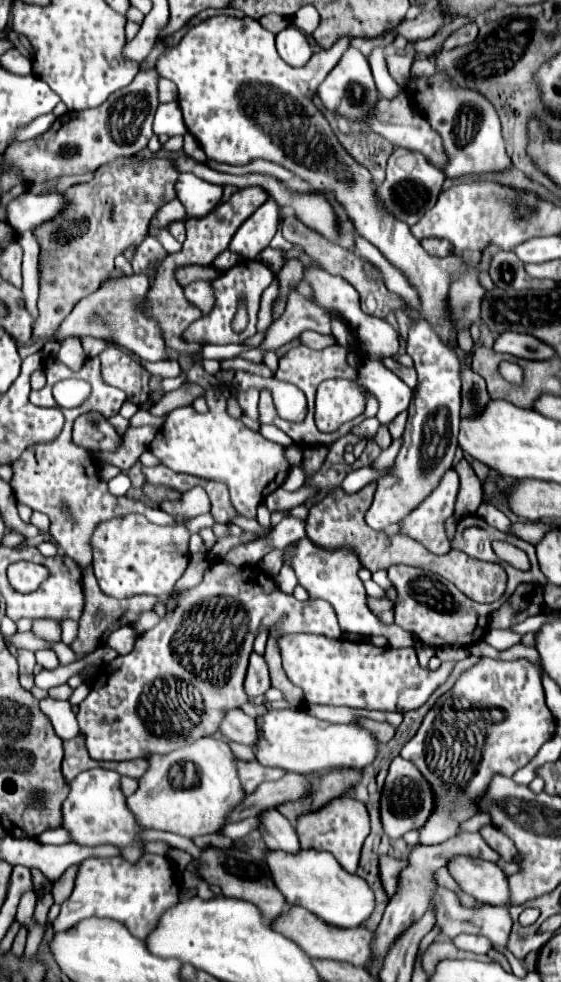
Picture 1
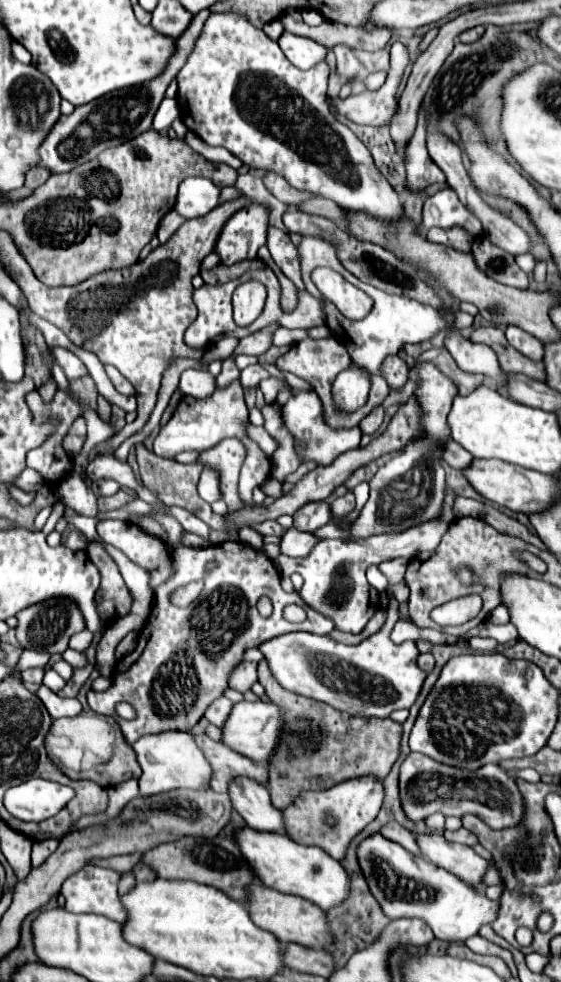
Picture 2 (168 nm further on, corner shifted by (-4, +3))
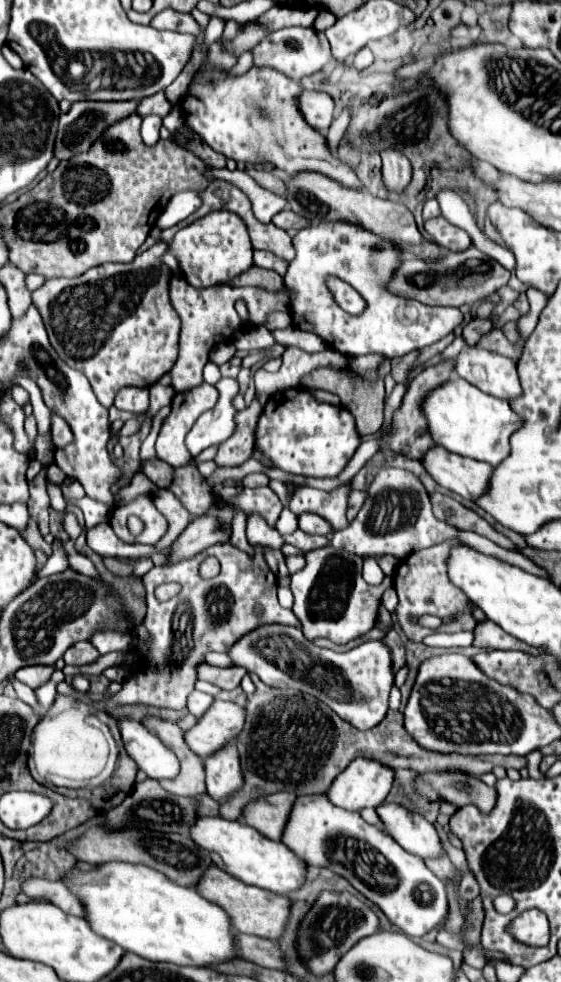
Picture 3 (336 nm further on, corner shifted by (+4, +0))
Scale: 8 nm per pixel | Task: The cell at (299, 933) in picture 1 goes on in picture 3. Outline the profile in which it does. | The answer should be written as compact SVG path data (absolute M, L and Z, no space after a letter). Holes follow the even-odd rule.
M217 866L207 868L205 874L201 876L201 880L193 886L193 890L197 894L201 894L205 900L223 908L227 912L235 932L253 934L253 936L269 938L269 940L277 940L283 934L283 928L287 924L287 918L289 918L289 900L287 900L287 896L265 892L257 886L249 886L249 884L229 876L227 872L219 870Z

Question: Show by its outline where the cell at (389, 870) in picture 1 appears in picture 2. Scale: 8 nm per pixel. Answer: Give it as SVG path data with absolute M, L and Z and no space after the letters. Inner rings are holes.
M383 835L365 839L359 845L357 855L365 879L369 881L369 889L377 897L385 915L391 919L421 917L439 941L465 941L467 937L477 935L483 925L491 925L499 915L499 901L487 899L483 891L465 885L459 877L433 865L431 861L411 855Z

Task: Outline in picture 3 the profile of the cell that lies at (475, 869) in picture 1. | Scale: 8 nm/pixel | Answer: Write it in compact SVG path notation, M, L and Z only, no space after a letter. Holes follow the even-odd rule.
M385 802L377 806L377 814L385 826L385 832L393 836L395 842L405 850L421 858L433 858L443 854L437 830L419 812L407 810L397 802Z

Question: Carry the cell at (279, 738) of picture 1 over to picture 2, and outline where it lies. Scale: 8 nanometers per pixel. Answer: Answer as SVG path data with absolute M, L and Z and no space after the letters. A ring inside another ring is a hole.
M241 701L235 703L229 721L223 729L223 743L233 747L233 751L257 761L257 763L269 763L269 759L277 753L281 745L281 735L285 729L283 709L277 707L271 701Z

